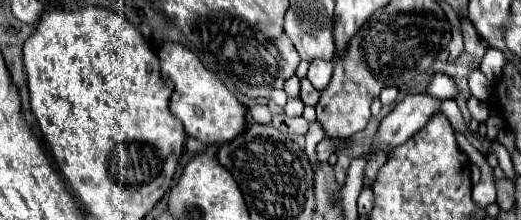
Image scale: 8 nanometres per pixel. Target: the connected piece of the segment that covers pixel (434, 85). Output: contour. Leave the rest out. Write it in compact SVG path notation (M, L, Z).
M436 74L424 92L428 96L432 96L432 98L438 98L438 100L454 98L456 96L456 84L454 84L454 80L450 76Z

